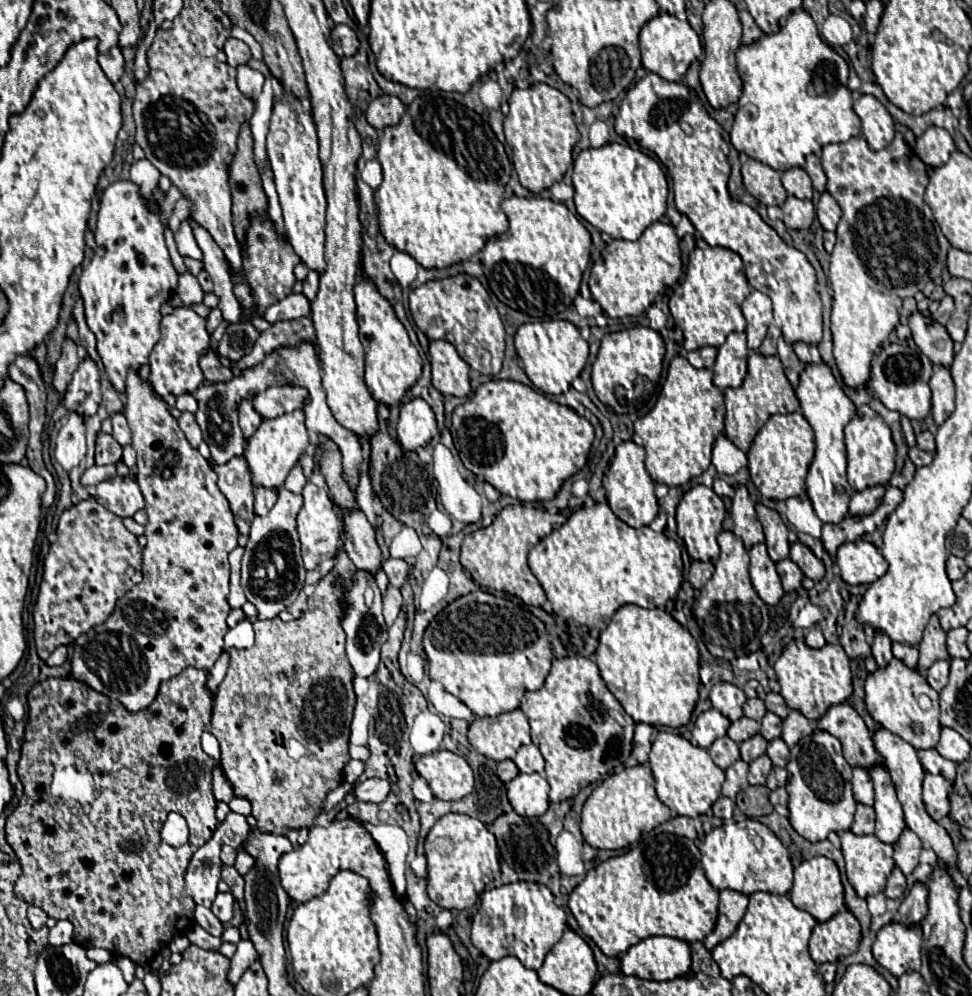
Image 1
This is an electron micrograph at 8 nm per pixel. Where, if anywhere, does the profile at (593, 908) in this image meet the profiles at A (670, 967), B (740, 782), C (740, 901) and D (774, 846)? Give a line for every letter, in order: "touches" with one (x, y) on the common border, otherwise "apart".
A: touches (653, 936)
B: apart
C: touches (717, 916)
D: touches (705, 874)

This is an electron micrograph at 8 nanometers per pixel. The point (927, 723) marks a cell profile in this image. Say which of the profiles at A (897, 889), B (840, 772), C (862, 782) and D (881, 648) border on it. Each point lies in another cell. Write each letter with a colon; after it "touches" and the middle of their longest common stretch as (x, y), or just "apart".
A: apart
B: apart
C: apart
D: touches (886, 663)

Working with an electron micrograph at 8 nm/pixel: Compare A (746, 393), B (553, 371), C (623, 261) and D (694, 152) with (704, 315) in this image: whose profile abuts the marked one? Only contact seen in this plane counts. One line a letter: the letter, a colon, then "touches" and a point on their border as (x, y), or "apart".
A: apart
B: apart
C: touches (678, 281)
D: touches (740, 258)

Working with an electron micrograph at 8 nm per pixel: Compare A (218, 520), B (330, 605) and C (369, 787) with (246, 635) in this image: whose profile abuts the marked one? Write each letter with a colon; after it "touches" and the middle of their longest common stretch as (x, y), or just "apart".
A: touches (223, 639)
B: touches (248, 647)
C: apart

